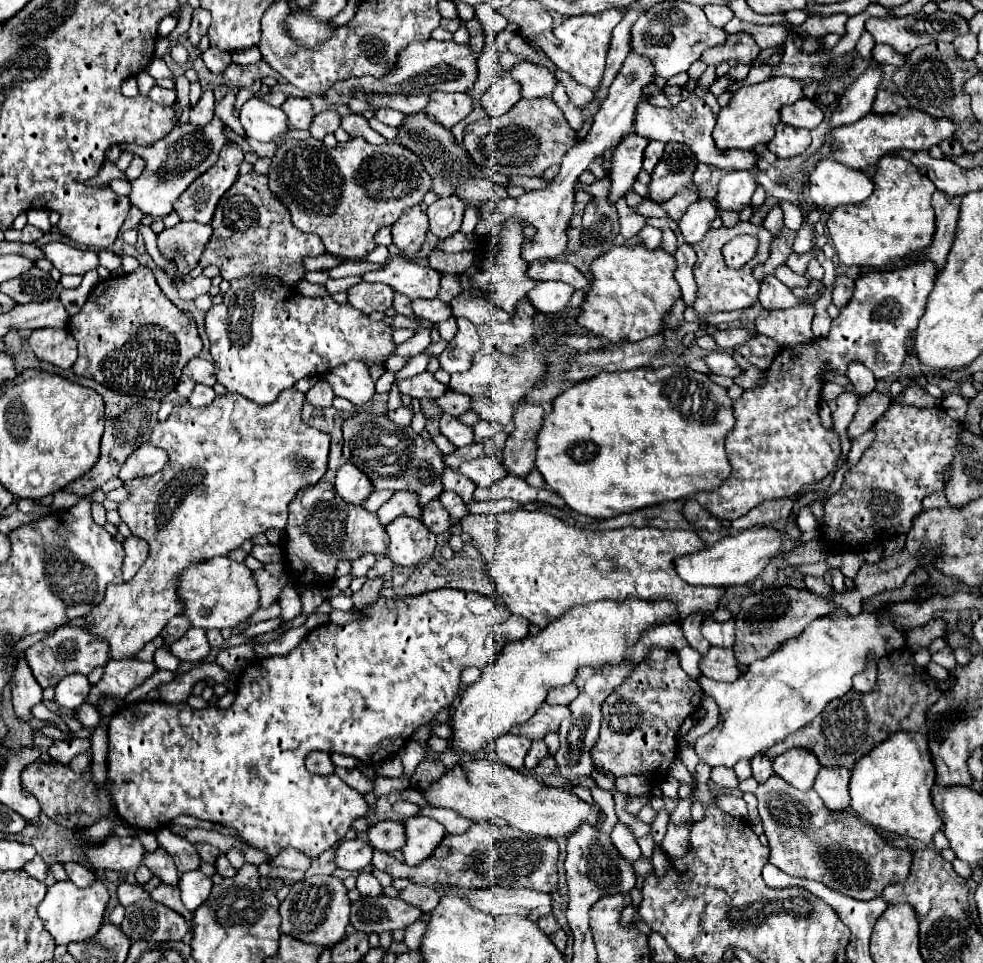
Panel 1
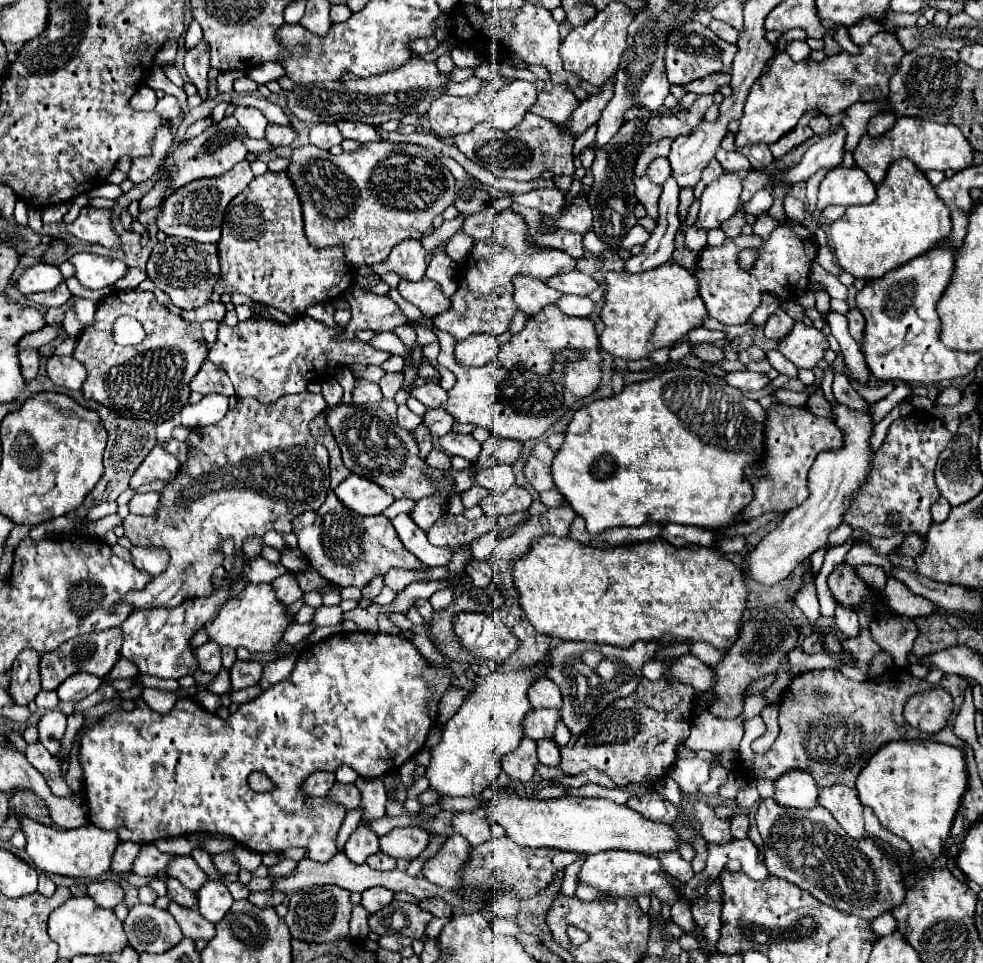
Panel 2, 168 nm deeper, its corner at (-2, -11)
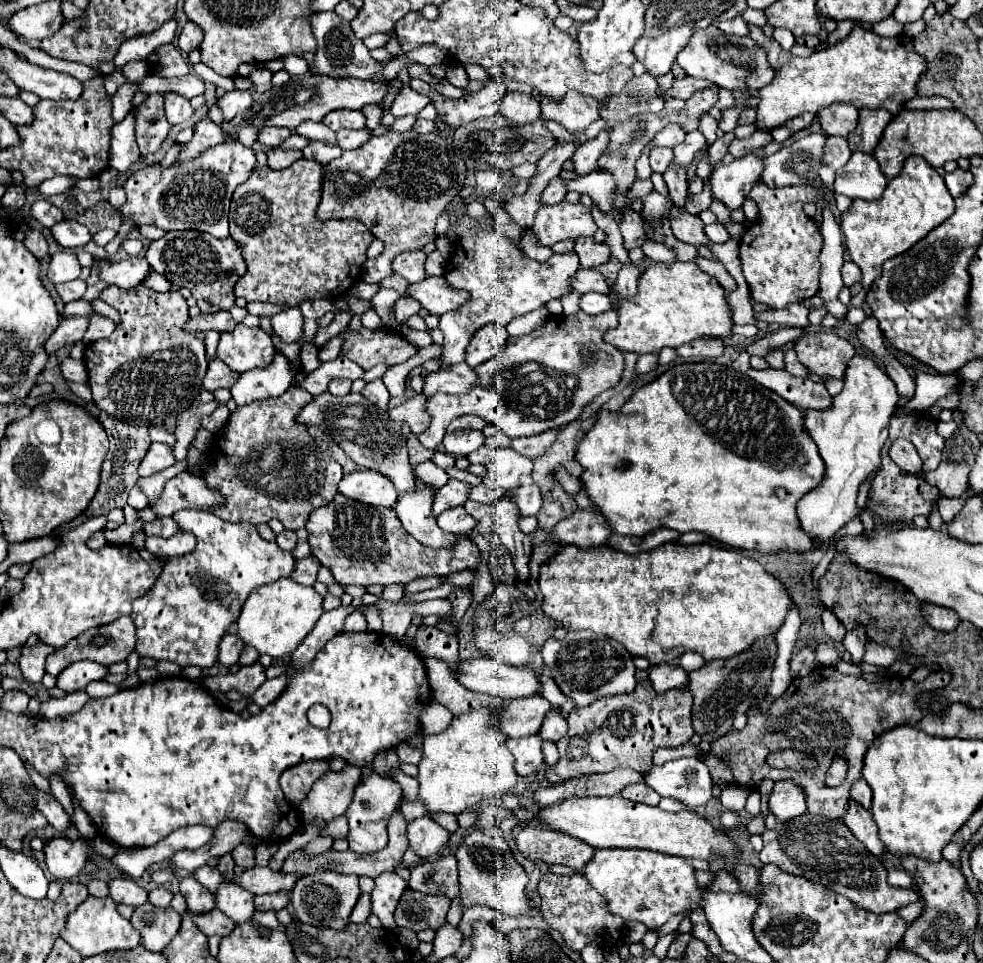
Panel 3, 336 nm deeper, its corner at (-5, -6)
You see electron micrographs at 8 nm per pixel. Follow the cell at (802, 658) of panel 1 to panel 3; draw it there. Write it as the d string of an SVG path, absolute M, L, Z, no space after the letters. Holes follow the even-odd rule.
M678 758L662 766L652 764L642 774L642 782L656 794L674 798L688 808L704 806L712 798L712 778L700 758Z

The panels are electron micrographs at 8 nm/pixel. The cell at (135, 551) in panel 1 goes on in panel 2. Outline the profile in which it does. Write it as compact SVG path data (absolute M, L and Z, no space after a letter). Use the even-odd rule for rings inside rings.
M131 547L131 557L133 557L133 565L139 571L149 573L151 577L165 571L169 563L167 551L159 551L155 547Z

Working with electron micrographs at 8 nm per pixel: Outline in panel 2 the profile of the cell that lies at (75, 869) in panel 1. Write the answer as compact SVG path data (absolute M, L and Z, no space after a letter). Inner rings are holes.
M91 881L87 883L87 895L105 909L113 909L123 901L123 889L115 881Z

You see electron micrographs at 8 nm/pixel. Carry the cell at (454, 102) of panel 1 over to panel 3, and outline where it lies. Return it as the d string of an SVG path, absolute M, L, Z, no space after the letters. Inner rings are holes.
M410 78L408 86L418 94L426 94L436 106L438 118L454 128L484 116L494 116L500 110L500 98L506 94L506 84L500 78L488 80L480 92L466 94L462 98L444 98L418 78Z

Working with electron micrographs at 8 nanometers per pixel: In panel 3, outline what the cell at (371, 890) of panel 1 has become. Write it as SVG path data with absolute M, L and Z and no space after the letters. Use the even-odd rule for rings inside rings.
M384 872L374 882L376 886L372 890L372 912L382 920L384 928L394 930L394 910L408 884L396 872Z

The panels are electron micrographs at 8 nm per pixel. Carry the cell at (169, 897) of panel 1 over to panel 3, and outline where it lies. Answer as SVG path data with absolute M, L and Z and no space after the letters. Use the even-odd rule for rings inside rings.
M212 910L208 914L194 914L192 916L196 926L206 934L206 936L228 936L232 934L232 930L236 928L236 922L232 918L228 918L226 914L222 914L220 910Z

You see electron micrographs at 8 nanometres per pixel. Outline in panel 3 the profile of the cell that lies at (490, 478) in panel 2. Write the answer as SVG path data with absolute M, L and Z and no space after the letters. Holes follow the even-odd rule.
M482 446L476 452L468 454L472 464L484 464L488 474L484 476L484 484L494 490L510 490L512 486L520 486L522 478L532 472L532 460L528 456L516 454L512 448L488 448Z

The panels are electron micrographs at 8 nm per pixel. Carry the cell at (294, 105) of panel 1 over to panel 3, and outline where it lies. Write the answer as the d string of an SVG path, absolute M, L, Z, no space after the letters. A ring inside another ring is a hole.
M266 126L264 130L258 132L258 142L264 146L280 146L292 132L288 128L274 128L274 126Z

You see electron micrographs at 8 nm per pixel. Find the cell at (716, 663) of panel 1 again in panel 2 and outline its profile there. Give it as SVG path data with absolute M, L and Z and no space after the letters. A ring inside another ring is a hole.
M683 655L681 659L677 659L677 663L671 665L669 675L677 681L693 685L699 693L709 691L713 685L717 685L715 671L711 667L707 667L705 663L701 663L701 659L693 657L693 655Z

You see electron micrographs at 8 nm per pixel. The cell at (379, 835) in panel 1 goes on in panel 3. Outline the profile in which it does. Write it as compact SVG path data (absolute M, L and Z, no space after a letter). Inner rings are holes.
M430 816L416 818L414 822L408 824L408 840L410 848L420 856L420 858L430 858L438 854L446 844L448 844L450 832L444 830L438 822L434 822Z

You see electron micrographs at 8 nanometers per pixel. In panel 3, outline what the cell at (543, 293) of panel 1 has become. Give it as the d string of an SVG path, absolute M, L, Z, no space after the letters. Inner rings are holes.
M588 292L588 294L582 294L580 298L580 308L586 312L586 314L602 314L606 310L612 308L610 300L606 294L596 294L596 292Z

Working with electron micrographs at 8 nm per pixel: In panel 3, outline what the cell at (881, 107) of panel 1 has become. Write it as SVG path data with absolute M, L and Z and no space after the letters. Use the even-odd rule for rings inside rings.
M860 110L860 122L856 130L848 134L850 150L872 154L890 120L892 120L892 114L888 114L888 110Z

